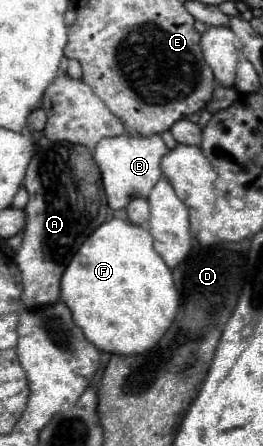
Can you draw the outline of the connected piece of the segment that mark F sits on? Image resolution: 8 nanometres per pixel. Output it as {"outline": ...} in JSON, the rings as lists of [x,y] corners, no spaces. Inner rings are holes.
{"outline":[[[122,219],[102,223],[82,243],[62,275],[60,289],[60,299],[70,307],[84,337],[112,355],[144,355],[154,349],[170,329],[180,305],[172,271],[154,251],[148,229]]]}

